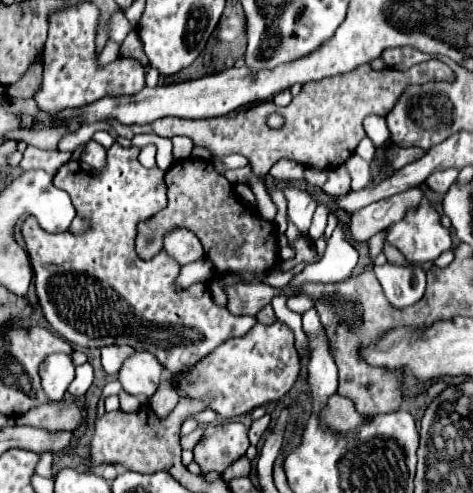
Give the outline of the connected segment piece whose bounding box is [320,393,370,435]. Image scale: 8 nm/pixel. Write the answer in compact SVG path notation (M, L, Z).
M338 393L328 397L326 405L320 411L320 423L330 423L330 431L334 435L354 431L368 421L370 421L370 417L364 417L364 415L356 413L354 407L352 407L352 401L338 395Z

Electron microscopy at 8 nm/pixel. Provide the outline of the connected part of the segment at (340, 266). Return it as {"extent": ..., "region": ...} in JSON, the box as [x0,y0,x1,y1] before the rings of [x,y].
{"extent":[288,221,358,287],"region":[[[338,221],[334,233],[326,243],[324,257],[314,265],[306,265],[298,275],[292,277],[288,287],[302,287],[306,283],[344,281],[352,275],[356,263],[358,263],[358,251],[348,239],[344,223]]]}

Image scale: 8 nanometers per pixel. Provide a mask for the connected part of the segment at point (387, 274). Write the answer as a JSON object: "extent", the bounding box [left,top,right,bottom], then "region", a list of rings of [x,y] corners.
{"extent":[374,263,426,307],"region":[[[410,263],[406,267],[402,265],[374,265],[374,273],[388,297],[388,301],[394,307],[408,307],[414,305],[426,289],[426,271],[418,263]]]}

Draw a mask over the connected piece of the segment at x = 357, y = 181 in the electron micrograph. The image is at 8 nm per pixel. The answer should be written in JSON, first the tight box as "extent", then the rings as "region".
{"extent":[346,153,372,191],"region":[[[356,153],[346,161],[346,167],[348,167],[350,175],[352,175],[352,189],[354,189],[354,191],[364,189],[364,187],[368,185],[368,181],[372,179],[372,175],[370,175],[370,163],[364,161],[364,159],[362,159],[360,155],[356,155]]]}

